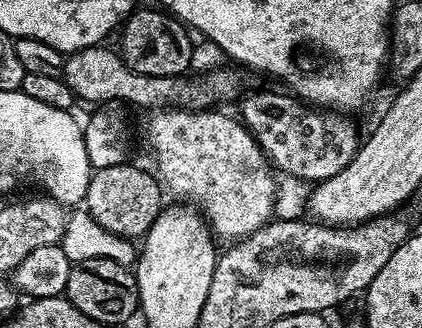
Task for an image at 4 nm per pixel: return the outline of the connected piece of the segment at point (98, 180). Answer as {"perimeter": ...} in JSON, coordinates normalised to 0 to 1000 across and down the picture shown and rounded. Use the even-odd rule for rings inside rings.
{"perimeter":[[[303,491],[223,518],[197,619],[242,695],[277,720],[329,729],[346,720],[353,692],[384,646],[391,625],[386,601],[391,595],[379,549],[363,527],[358,534]]]}

